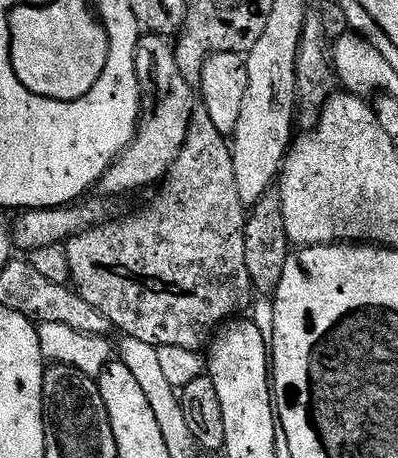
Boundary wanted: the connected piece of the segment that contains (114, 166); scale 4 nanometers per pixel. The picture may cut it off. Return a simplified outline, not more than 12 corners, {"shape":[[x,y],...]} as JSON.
{"shape":[[140,35],[153,54],[157,99],[133,143],[97,183],[106,199],[156,187],[189,135],[195,90],[174,47]]}

